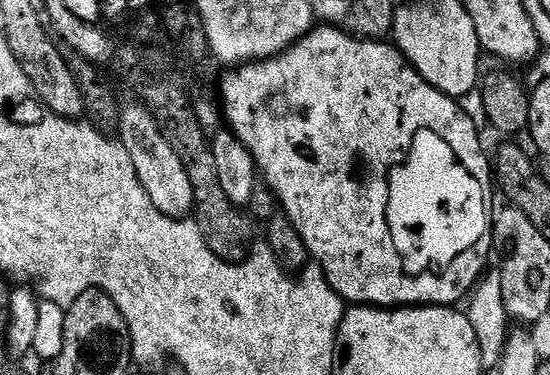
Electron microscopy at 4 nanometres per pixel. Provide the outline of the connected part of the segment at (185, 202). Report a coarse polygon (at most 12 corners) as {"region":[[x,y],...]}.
{"region":[[134,102],[119,114],[121,147],[149,202],[187,218],[193,182],[157,126]]}

